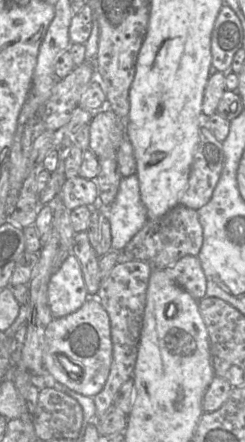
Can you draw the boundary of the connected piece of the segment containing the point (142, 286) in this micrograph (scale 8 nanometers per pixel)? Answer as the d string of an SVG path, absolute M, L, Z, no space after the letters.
M141 260L118 262L103 279L95 296L106 310L111 329L112 362L104 388L93 397L97 419L113 407L116 393L133 376L145 312L148 282L153 267Z

